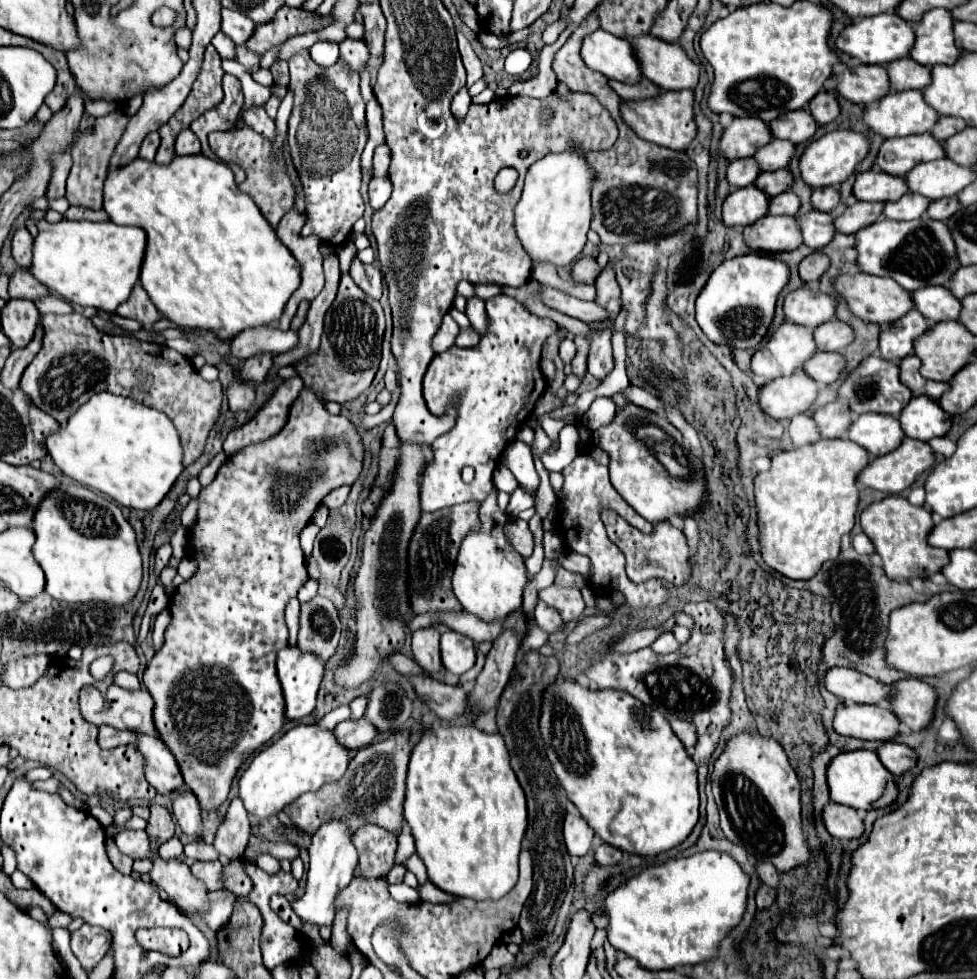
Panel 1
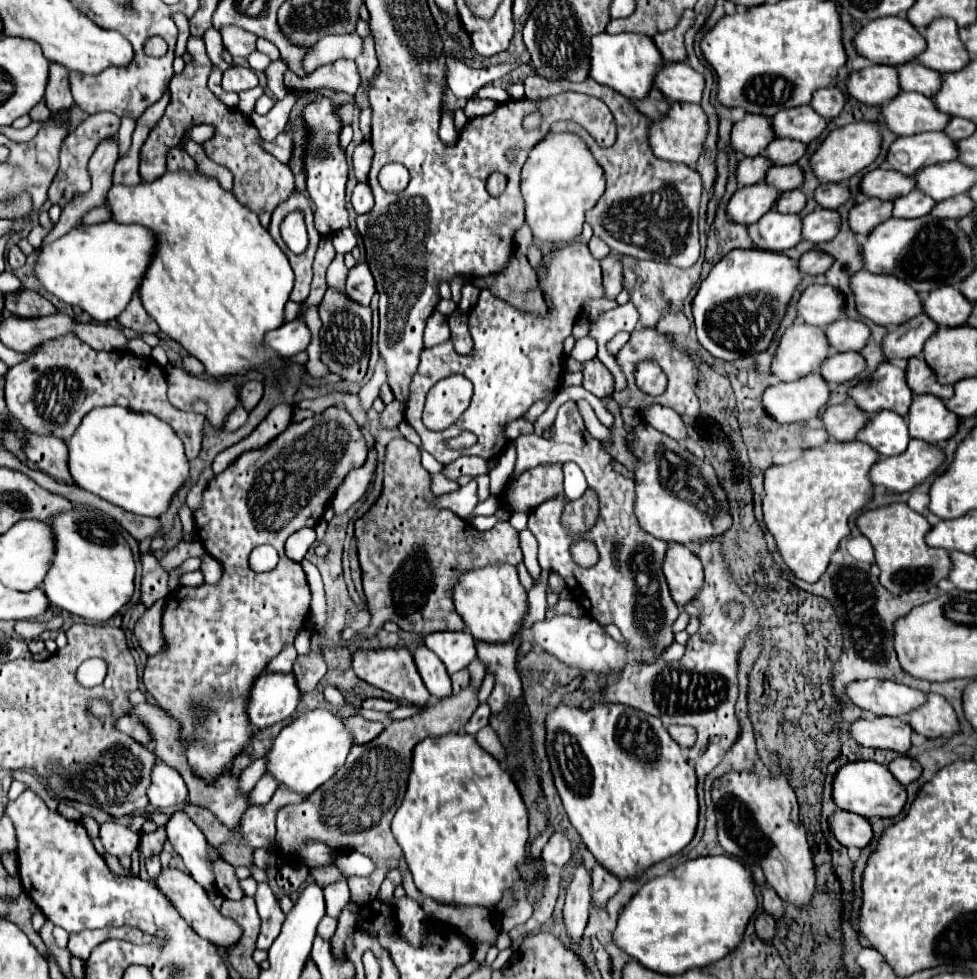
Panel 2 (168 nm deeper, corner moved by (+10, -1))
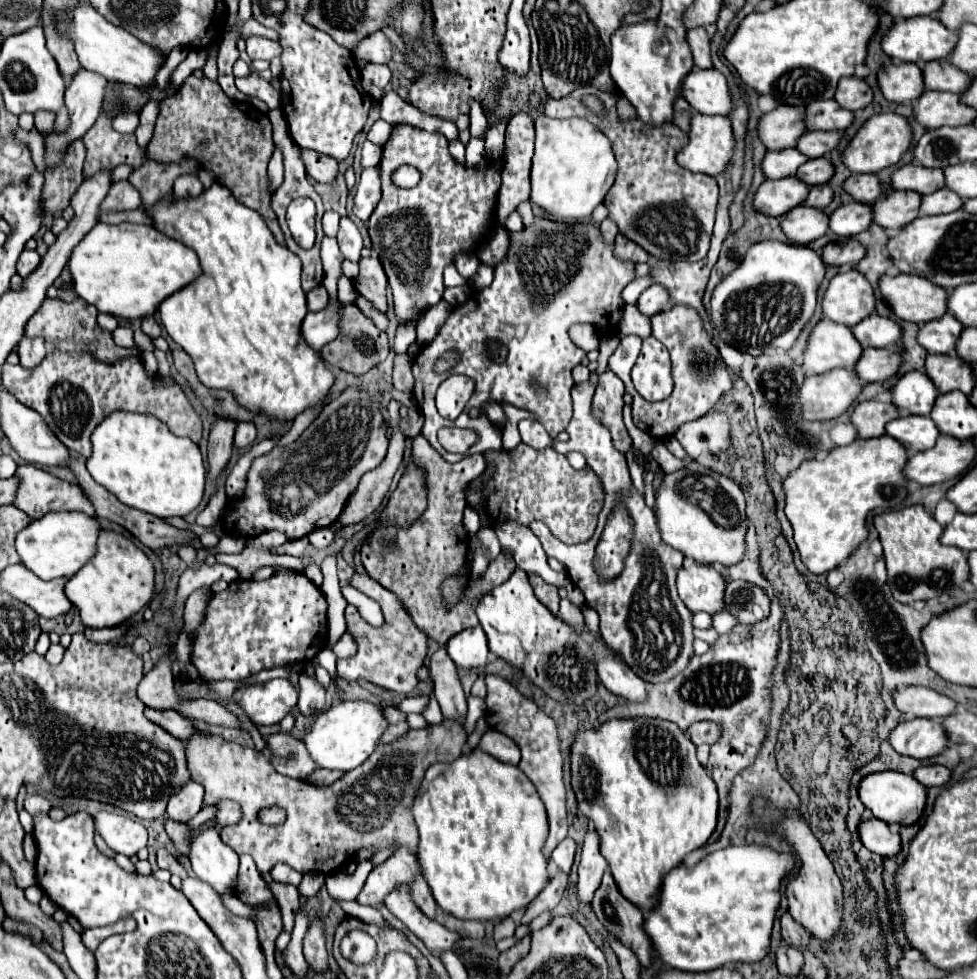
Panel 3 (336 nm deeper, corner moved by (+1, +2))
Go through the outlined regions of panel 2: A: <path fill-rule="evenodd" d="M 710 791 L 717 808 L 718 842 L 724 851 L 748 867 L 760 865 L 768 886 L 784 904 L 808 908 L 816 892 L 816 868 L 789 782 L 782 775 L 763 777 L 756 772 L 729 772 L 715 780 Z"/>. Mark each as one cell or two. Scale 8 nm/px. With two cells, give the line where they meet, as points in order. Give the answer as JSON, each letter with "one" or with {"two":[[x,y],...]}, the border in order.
{"A":"one"}

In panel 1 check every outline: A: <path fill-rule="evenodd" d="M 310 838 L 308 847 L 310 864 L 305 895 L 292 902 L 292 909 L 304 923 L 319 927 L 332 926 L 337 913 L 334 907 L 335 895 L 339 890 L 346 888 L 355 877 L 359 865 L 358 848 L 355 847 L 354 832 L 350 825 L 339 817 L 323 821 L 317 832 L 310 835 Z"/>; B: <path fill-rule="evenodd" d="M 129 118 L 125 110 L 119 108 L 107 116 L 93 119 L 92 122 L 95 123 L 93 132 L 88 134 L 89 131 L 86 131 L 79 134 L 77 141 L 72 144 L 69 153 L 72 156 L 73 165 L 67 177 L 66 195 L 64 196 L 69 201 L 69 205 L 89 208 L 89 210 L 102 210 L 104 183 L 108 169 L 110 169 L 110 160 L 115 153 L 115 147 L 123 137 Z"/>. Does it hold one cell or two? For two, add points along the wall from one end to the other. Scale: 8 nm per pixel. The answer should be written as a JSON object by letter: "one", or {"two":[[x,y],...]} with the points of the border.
{"A":"one","B":"one"}

